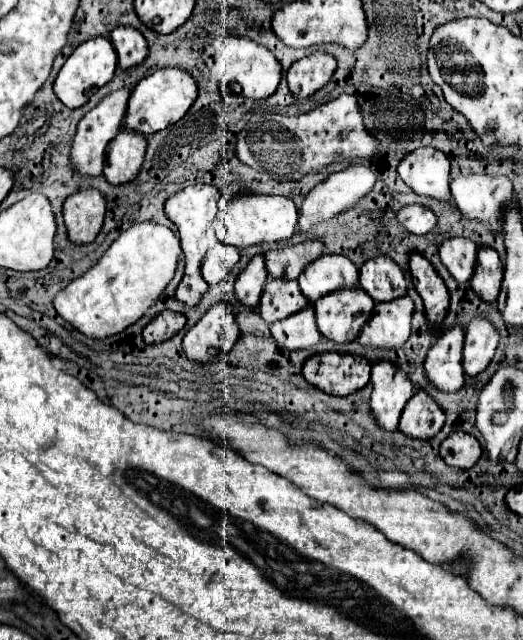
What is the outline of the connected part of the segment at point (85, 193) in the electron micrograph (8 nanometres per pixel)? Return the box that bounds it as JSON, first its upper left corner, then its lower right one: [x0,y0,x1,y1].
[64,188,106,244]

